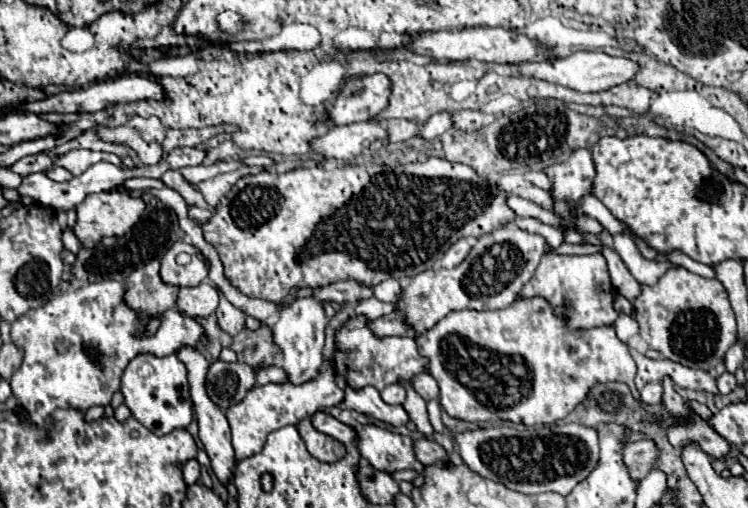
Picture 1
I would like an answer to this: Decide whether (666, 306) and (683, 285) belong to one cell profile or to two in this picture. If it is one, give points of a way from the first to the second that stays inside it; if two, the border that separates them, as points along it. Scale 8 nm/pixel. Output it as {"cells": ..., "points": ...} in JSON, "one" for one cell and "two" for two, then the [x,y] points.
{"cells":"one","points":[[672,305]]}

